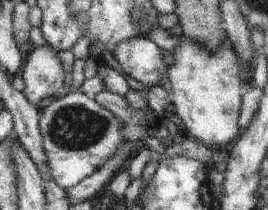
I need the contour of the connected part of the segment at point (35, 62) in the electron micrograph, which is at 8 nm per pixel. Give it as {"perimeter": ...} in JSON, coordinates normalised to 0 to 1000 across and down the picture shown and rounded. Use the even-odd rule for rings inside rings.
{"perimeter":[[[183,210],[134,219],[104,257],[78,357],[93,395],[93,462],[138,510],[153,471],[235,448],[243,338],[213,243]]]}

